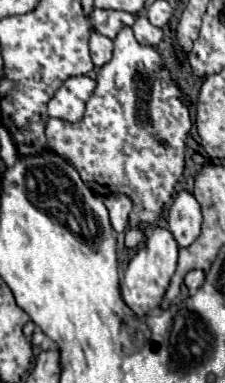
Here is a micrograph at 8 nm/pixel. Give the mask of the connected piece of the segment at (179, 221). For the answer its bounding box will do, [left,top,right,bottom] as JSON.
[168,191,202,247]

